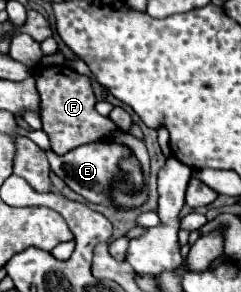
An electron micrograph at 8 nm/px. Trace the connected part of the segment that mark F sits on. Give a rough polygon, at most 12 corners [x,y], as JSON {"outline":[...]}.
{"outline":[[35,66],[41,130],[55,154],[107,140],[91,80]]}

